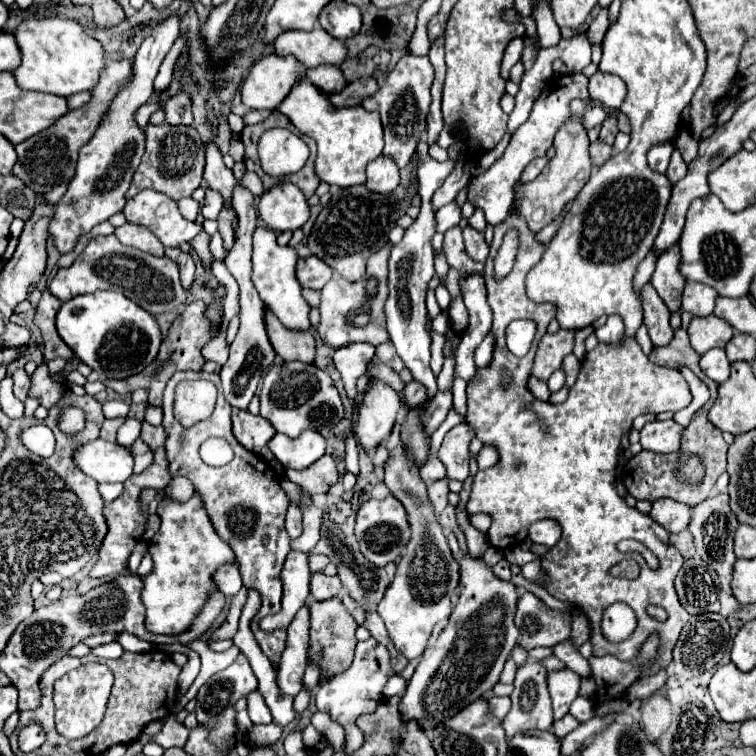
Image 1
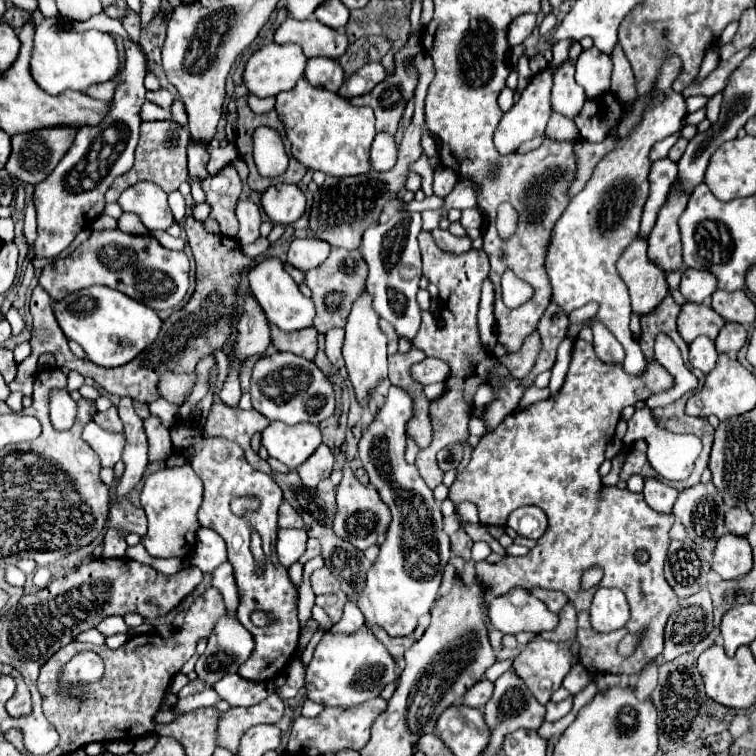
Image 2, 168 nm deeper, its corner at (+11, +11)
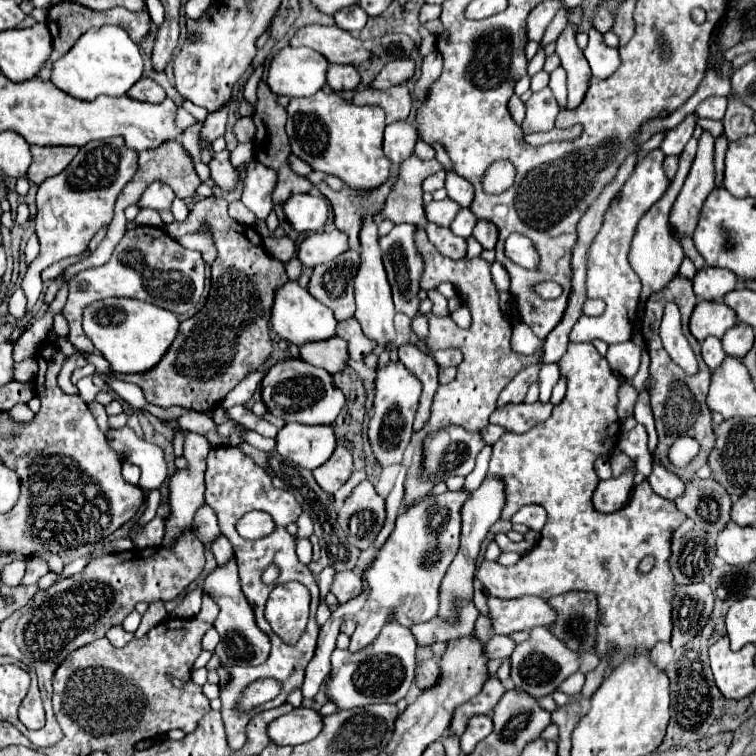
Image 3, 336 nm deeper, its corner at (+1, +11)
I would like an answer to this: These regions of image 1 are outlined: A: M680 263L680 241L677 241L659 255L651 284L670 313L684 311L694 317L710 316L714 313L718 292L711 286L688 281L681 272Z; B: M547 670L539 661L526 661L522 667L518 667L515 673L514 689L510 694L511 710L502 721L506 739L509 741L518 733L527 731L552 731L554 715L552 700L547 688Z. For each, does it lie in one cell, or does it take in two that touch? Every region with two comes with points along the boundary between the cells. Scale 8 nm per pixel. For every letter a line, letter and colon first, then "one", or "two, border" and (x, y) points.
A: two, border (688, 281), (684, 285), (682, 292), (681, 310)
B: one

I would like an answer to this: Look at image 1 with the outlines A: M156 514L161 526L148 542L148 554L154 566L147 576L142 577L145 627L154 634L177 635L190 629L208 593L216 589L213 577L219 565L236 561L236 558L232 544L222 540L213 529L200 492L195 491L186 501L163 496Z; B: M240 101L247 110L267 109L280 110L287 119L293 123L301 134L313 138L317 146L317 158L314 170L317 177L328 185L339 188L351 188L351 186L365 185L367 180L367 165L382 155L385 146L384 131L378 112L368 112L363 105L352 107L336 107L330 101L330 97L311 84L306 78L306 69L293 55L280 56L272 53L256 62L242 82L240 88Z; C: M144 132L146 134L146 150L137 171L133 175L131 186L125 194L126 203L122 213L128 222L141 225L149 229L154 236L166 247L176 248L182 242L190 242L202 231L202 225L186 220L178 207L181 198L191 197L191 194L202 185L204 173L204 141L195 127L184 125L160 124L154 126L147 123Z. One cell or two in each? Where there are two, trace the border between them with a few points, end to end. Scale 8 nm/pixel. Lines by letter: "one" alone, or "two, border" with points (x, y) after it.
A: one
B: two, border (305, 77), (290, 90), (278, 108)
C: two, border (126, 201), (146, 188), (160, 191), (177, 201)

